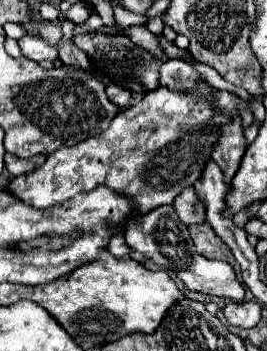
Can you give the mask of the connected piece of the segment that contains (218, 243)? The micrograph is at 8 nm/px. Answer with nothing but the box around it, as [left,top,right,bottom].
[188,221,241,275]

